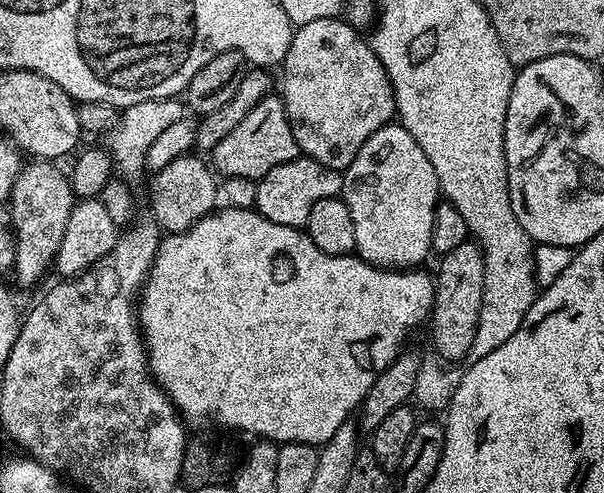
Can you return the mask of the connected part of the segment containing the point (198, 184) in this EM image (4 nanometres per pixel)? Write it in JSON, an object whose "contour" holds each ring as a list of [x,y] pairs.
{"contour":[[[186,156],[171,160],[167,168],[156,171],[149,182],[149,206],[151,217],[157,221],[162,231],[178,234],[190,230],[199,220],[213,213],[219,206],[219,182],[210,163],[201,158]]]}

